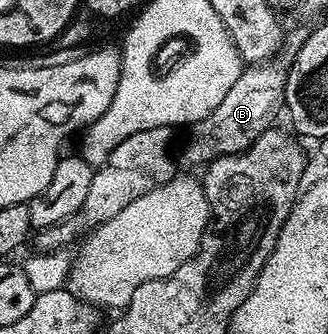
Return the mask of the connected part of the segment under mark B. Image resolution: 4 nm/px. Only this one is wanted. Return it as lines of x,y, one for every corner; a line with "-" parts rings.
297,26
293,31
289,30
284,35
284,45
270,61
249,64
242,69
239,80
231,84
227,96
215,104
215,108
207,116
203,116
198,122
188,127
189,139
181,150
181,162
185,166
198,166
204,168
210,162
214,162
219,156
231,156
241,154
263,132
274,129
277,117
282,117
285,110
285,89
287,88
287,76
293,66
295,56
299,48
309,38
309,30
306,27

